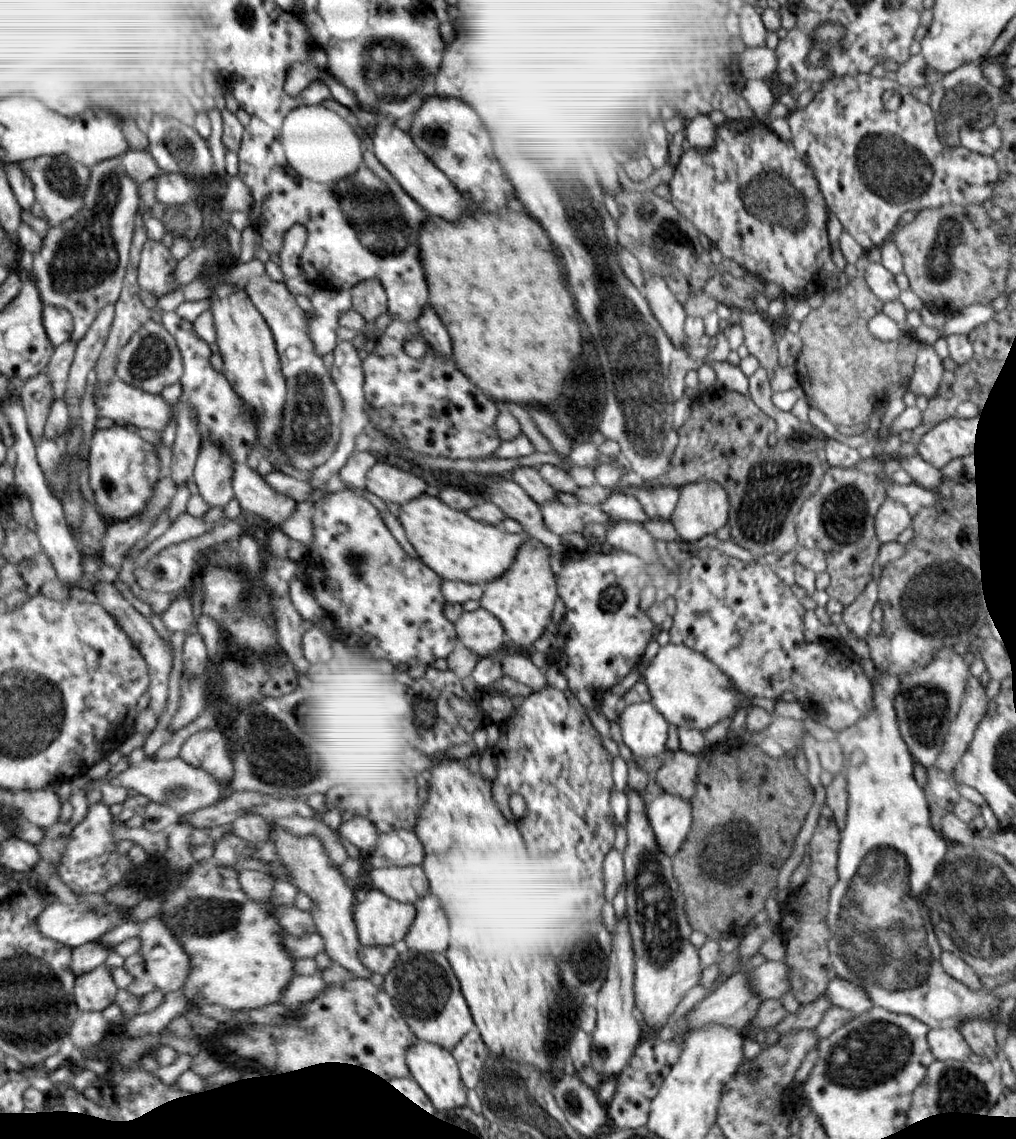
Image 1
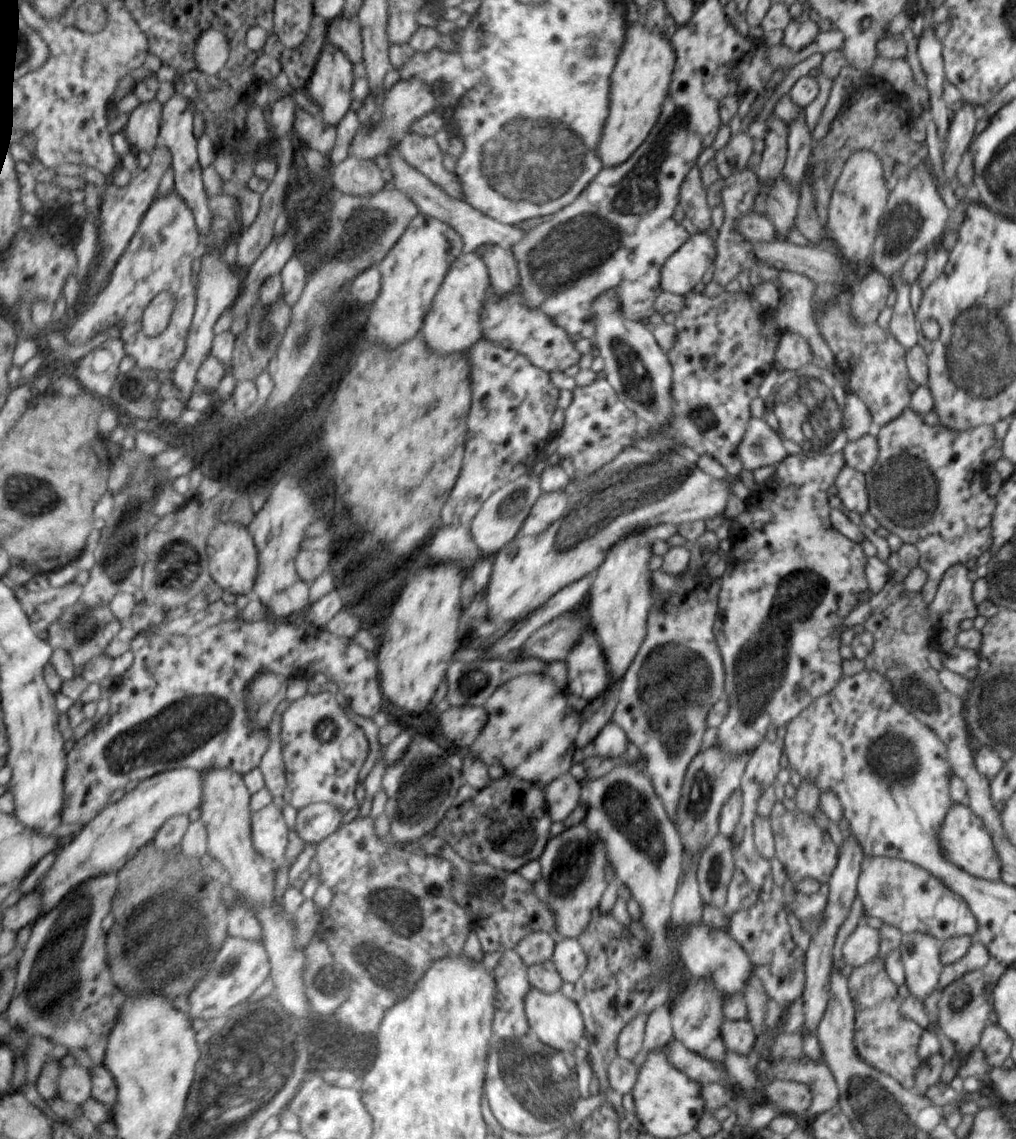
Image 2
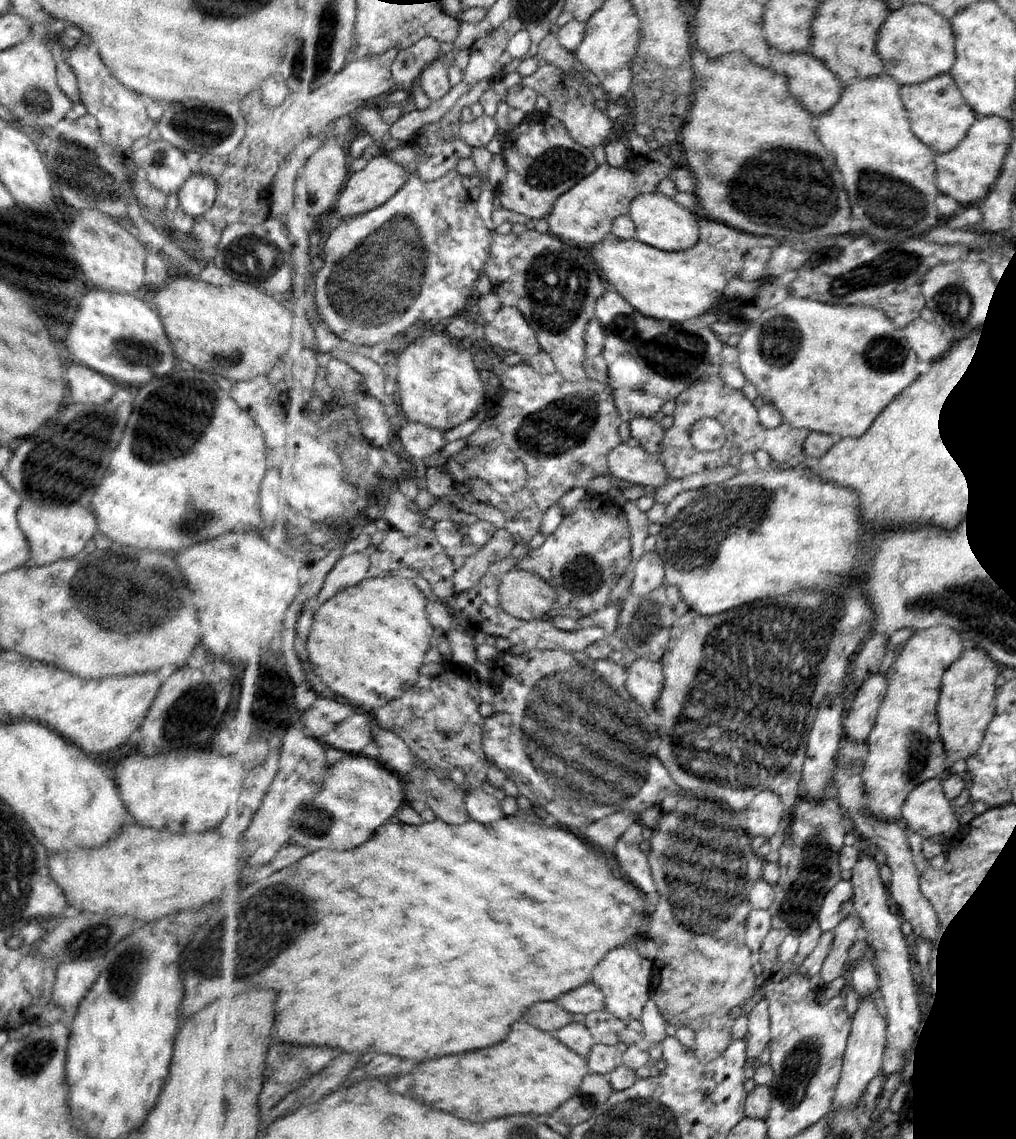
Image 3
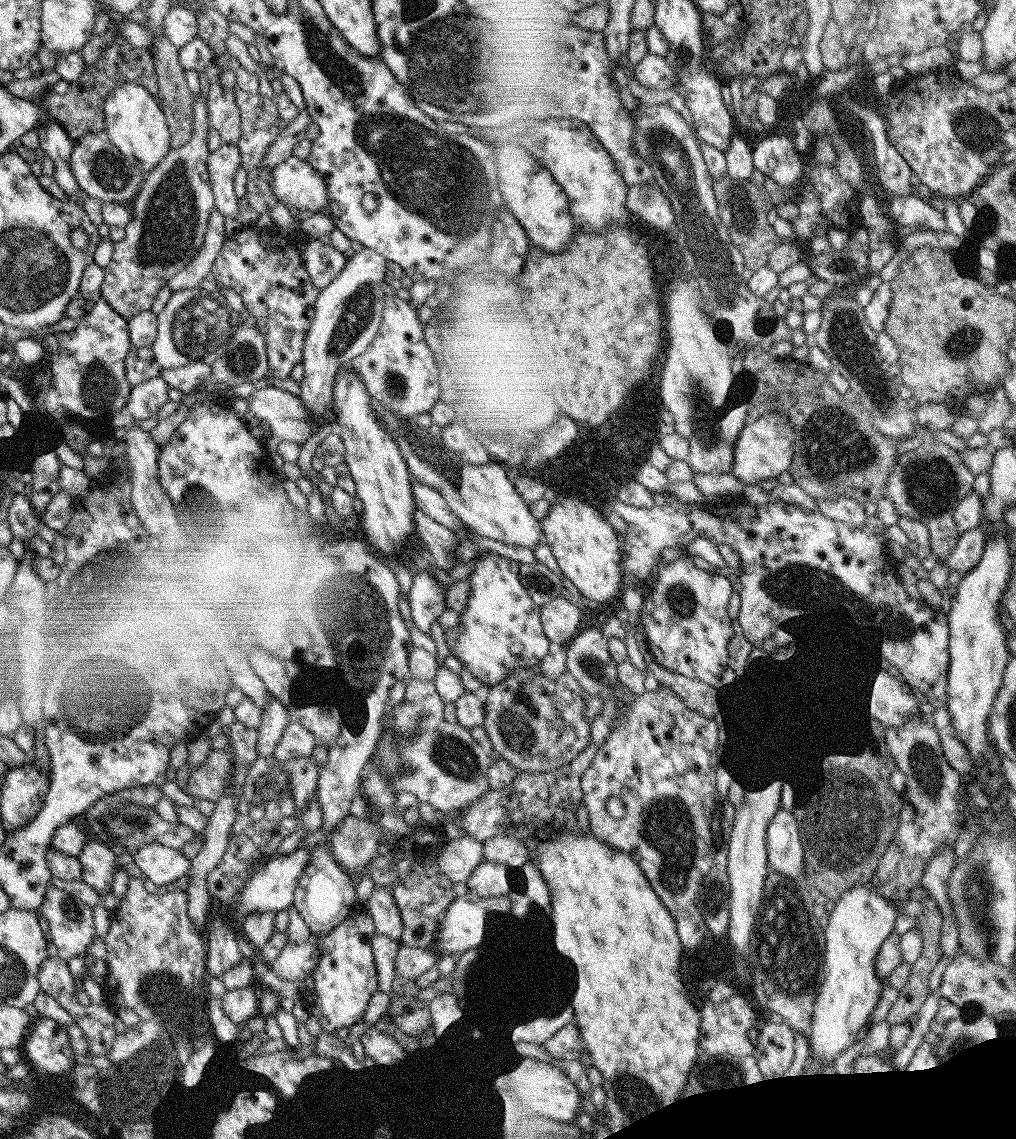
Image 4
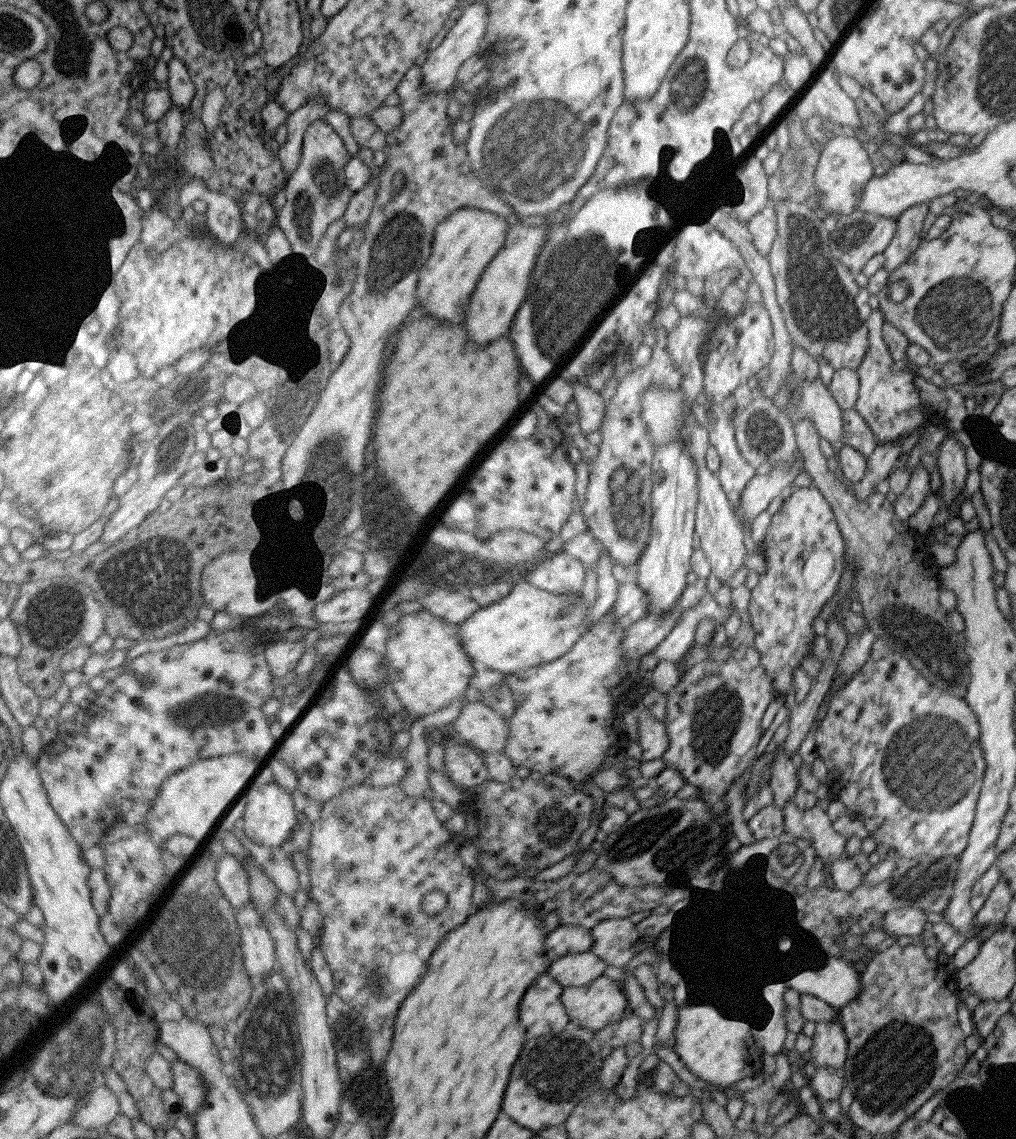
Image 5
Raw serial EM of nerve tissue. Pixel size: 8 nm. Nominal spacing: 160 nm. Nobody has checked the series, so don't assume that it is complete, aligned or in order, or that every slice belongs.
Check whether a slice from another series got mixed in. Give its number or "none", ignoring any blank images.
3

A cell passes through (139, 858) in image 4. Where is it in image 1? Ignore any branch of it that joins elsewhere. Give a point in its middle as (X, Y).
(15, 855)

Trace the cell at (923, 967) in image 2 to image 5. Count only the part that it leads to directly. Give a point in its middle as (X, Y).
(992, 649)

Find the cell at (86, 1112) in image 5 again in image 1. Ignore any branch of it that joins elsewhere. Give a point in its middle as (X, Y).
(846, 994)

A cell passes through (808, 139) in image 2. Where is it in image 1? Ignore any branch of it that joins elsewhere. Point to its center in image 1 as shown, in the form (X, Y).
(83, 263)

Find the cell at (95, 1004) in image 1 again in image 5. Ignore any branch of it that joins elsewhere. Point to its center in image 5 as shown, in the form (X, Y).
(829, 1044)

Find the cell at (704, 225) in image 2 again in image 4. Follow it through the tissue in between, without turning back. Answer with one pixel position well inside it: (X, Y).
(296, 131)

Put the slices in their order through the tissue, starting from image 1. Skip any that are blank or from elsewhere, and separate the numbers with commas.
1, 5, 4, 2

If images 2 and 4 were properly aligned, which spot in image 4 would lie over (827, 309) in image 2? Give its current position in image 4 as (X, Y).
(182, 229)

